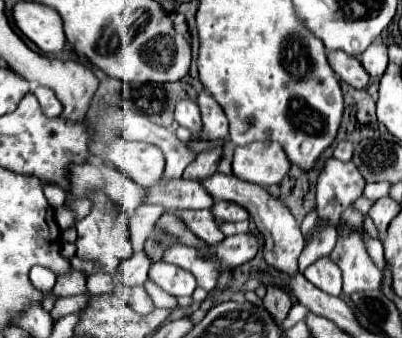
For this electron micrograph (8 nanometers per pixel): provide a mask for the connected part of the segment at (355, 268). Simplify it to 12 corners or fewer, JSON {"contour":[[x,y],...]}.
{"contour":[[358,234],[338,238],[330,260],[346,296],[380,288],[382,272]]}

